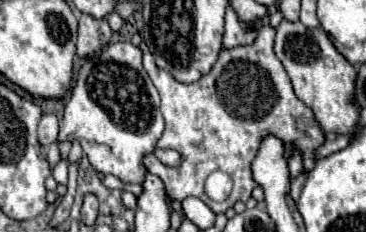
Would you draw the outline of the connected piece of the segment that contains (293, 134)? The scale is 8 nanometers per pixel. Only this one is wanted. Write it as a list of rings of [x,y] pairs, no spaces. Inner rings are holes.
[[[266,25],[258,29],[258,39],[252,45],[222,49],[210,75],[190,85],[178,83],[172,75],[166,75],[166,71],[156,67],[150,51],[144,51],[144,69],[162,97],[160,111],[166,121],[166,131],[158,141],[158,147],[174,149],[182,155],[182,161],[176,167],[164,165],[154,153],[144,157],[144,165],[164,181],[172,199],[184,201],[192,195],[202,199],[214,213],[226,213],[236,201],[246,203],[252,189],[258,187],[252,177],[252,161],[266,135],[276,135],[284,143],[286,161],[290,161],[294,151],[300,151],[304,171],[314,167],[316,149],[326,141],[326,135],[312,109],[294,95],[290,77],[274,55],[274,35],[276,31]],[[212,171],[224,171],[232,177],[234,187],[226,201],[212,201],[204,193],[204,183]]]

